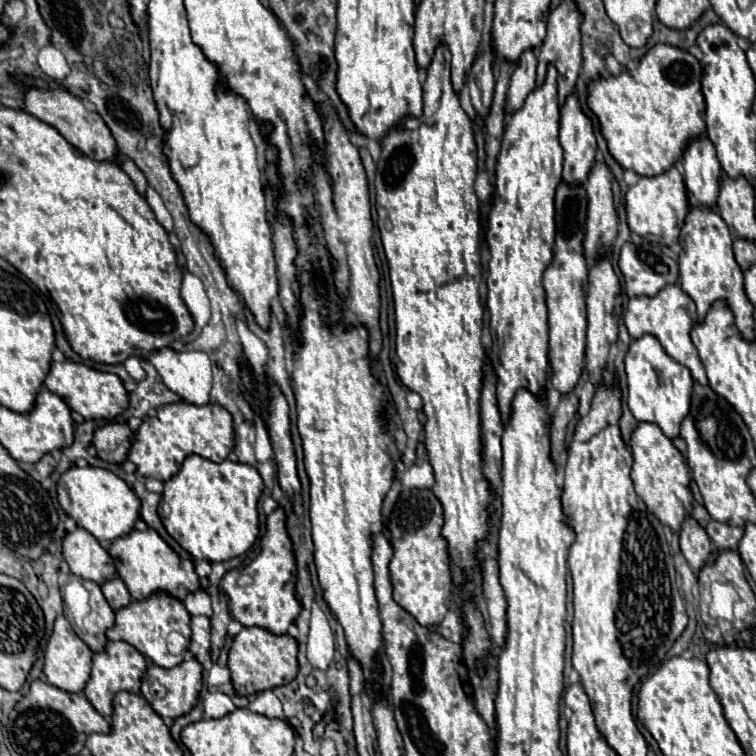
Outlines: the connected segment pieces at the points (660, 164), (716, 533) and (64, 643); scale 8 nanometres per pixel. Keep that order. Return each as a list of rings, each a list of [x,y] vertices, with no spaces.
[[[656,44],[646,52],[636,70],[632,72],[624,70],[620,76],[598,78],[590,82],[588,106],[600,120],[600,128],[608,142],[610,154],[624,168],[634,170],[640,176],[658,176],[670,170],[674,162],[682,158],[684,146],[688,146],[692,138],[700,138],[700,134],[706,134],[704,96],[700,90],[700,78],[702,66],[690,52],[670,44]]]
[[[714,520],[708,522],[706,532],[718,550],[738,550],[740,538],[744,536],[744,528],[736,528],[736,526],[714,522]]]
[[[58,616],[44,656],[44,674],[64,692],[80,694],[92,668],[92,650],[74,634],[66,616]]]

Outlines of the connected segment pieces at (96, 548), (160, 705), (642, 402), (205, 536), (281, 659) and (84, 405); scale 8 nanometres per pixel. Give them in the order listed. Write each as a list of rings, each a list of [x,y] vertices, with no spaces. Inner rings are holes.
[[[84,528],[68,532],[64,538],[64,560],[68,562],[72,574],[94,580],[96,584],[108,582],[116,576],[116,564],[108,550]]]
[[[188,656],[182,664],[166,670],[160,666],[148,666],[144,680],[142,680],[142,694],[150,702],[156,714],[162,718],[178,718],[188,714],[202,690],[202,666],[196,658]],[[158,680],[168,688],[166,698],[156,698],[150,694],[150,682]]]
[[[642,336],[630,344],[626,354],[626,376],[628,376],[628,408],[638,422],[654,422],[662,428],[668,438],[678,438],[680,422],[688,416],[692,396],[690,370],[672,360],[654,336]]]
[[[188,456],[180,472],[164,482],[160,516],[170,536],[194,558],[224,562],[252,548],[258,538],[258,494],[264,482],[254,466],[224,460],[216,464],[202,456]]]
[[[258,626],[242,628],[242,632],[234,638],[234,644],[228,654],[228,668],[232,672],[232,685],[236,693],[248,696],[290,684],[292,678],[296,678],[298,674],[296,654],[298,654],[298,642],[288,634],[276,636]]]
[[[70,360],[54,362],[44,380],[44,386],[50,392],[58,394],[74,412],[82,414],[86,420],[112,420],[128,408],[128,392],[118,376],[108,372],[98,372],[94,368]]]

